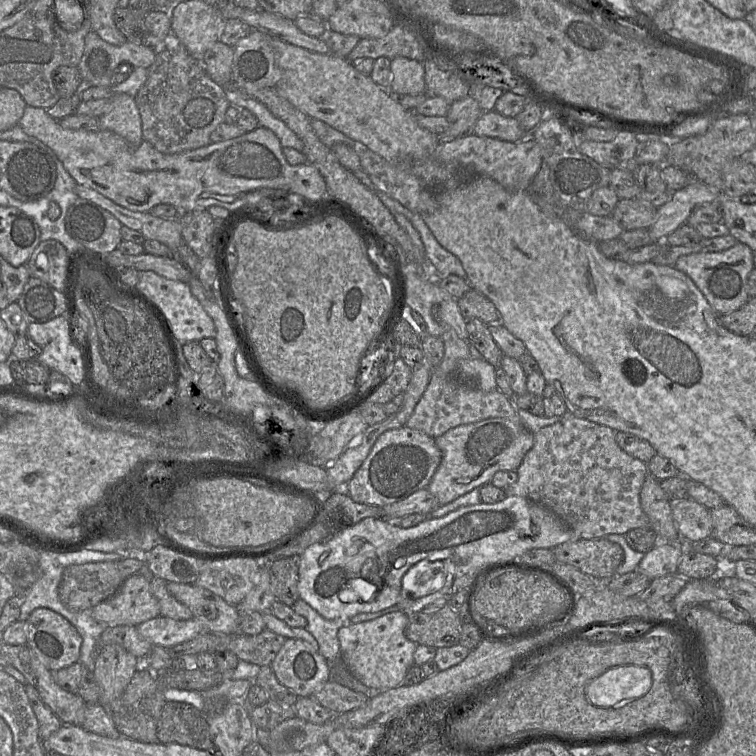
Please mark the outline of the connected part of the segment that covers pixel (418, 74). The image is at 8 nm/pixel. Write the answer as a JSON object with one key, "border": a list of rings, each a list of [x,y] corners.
{"border":[[[397,56],[391,59],[389,91],[418,95],[426,92],[423,61]]]}

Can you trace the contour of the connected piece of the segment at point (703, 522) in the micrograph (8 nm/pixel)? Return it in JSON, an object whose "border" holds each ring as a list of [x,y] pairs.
{"border":[[[691,498],[670,500],[672,517],[682,539],[695,542],[713,536],[710,510]]]}

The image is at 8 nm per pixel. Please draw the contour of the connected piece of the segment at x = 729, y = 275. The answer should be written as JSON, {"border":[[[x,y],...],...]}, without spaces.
{"border":[[[737,242],[735,246],[725,251],[703,251],[681,256],[674,267],[694,282],[712,309],[722,316],[740,309],[749,301],[748,277],[755,267],[753,255],[754,252],[747,245]]]}

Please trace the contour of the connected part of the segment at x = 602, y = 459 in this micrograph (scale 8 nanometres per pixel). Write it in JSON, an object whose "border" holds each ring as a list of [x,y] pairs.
{"border":[[[575,416],[559,417],[563,417],[561,421],[534,434],[534,444],[516,470],[517,481],[503,489],[506,495],[519,496],[549,509],[581,539],[625,535],[636,528],[650,528],[640,504],[640,490],[649,473],[647,463],[622,450],[610,427]]]}

